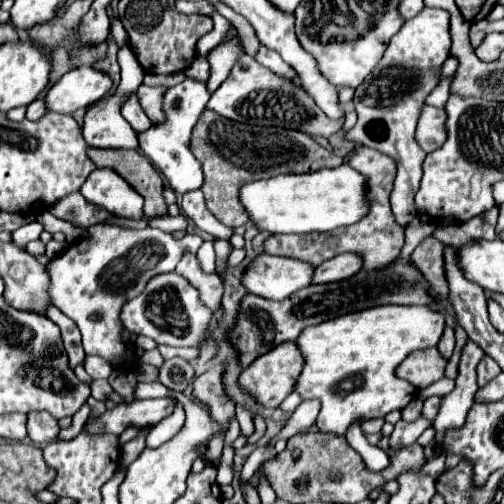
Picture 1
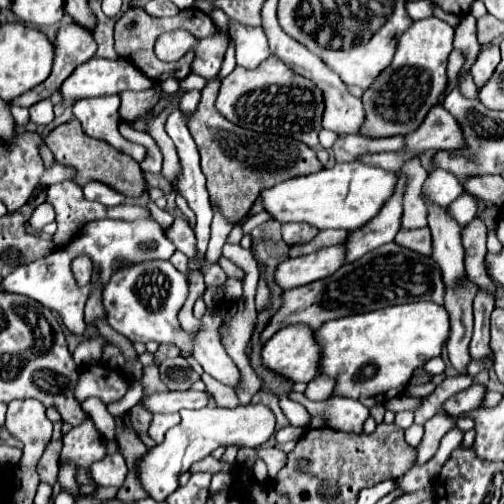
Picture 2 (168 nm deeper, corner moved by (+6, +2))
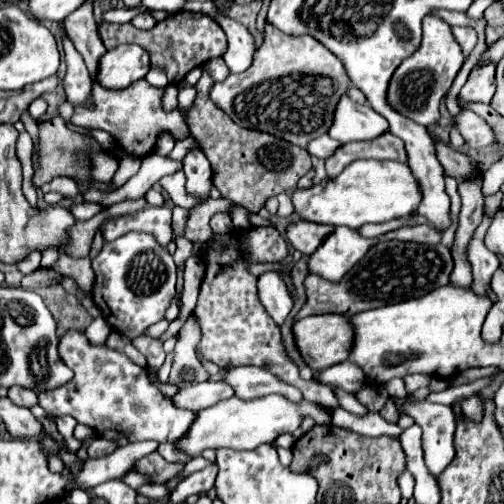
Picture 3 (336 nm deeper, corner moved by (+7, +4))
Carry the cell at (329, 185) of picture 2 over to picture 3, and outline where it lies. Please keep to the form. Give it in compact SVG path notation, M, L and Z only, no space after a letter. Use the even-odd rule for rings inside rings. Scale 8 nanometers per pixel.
M356 159L346 165L338 177L326 177L306 189L296 187L290 199L294 205L294 215L306 221L360 229L366 223L384 223L410 215L412 211L416 211L422 197L408 165L398 161Z

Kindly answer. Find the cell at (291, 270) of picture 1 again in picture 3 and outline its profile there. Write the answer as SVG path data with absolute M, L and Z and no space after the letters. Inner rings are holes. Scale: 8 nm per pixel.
M336 227L332 235L328 235L322 245L310 255L308 259L308 273L310 275L318 275L326 281L340 281L344 273L348 273L348 269L352 269L356 265L356 261L360 261L360 257L364 257L364 251L368 251L378 239L366 239L360 237L358 231L348 229L348 227Z

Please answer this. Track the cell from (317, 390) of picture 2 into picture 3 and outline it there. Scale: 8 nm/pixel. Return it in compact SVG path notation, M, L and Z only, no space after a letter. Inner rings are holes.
M344 361L340 365L332 365L332 367L324 369L324 371L320 371L316 381L320 385L340 387L340 389L350 391L350 393L356 393L366 385L364 373L360 373L360 367L352 365L352 361Z

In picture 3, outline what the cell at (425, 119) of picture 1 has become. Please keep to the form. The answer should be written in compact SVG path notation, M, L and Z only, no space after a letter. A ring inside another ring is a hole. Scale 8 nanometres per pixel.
M460 111L454 121L452 127L458 127L460 135L464 137L466 145L480 149L480 147L488 147L496 141L492 129L486 125L486 121L482 121L482 117L478 117L472 111Z

